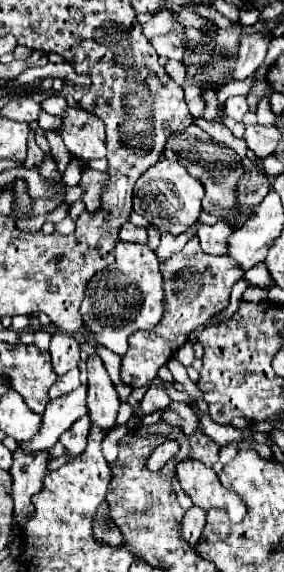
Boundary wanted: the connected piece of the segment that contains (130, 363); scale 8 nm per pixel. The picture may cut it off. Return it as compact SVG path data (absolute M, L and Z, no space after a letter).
M193 237L179 253L161 261L161 273L165 291L163 319L149 331L135 331L129 339L129 349L121 359L121 379L133 387L143 387L147 381L153 381L159 369L187 341L193 329L229 307L231 287L245 275L245 269L241 269L231 257L215 257L205 253L199 239Z

